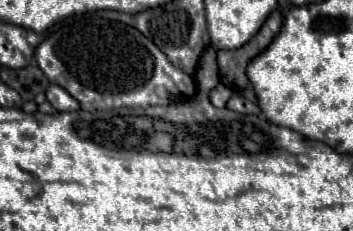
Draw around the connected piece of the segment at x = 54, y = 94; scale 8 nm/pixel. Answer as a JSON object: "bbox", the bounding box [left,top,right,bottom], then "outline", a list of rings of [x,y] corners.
{"bbox":[45,85,79,111],"outline":[[[49,85],[49,89],[45,91],[47,93],[47,101],[57,109],[57,111],[77,111],[79,109],[79,103],[77,99],[73,99],[63,87],[59,85]]]}

